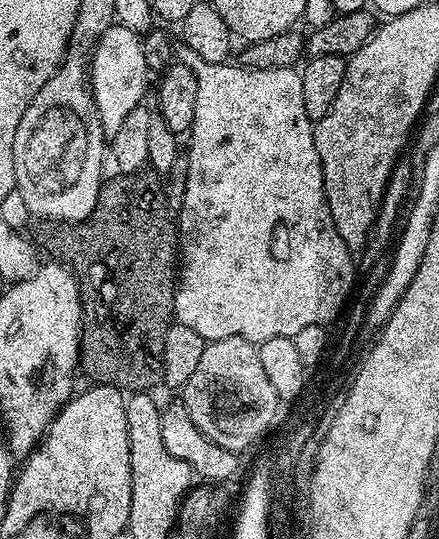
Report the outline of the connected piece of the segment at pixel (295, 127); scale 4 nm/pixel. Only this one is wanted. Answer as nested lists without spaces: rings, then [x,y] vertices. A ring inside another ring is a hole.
[[[196,61],[197,99],[194,106],[194,119],[190,130],[188,150],[188,169],[182,175],[184,198],[178,209],[178,280],[176,282],[176,307],[174,317],[177,322],[193,331],[198,331],[205,342],[241,337],[257,343],[266,339],[278,339],[298,335],[302,327],[315,325],[327,326],[340,313],[348,292],[352,289],[352,280],[356,269],[352,266],[353,250],[342,243],[334,215],[330,215],[330,203],[324,190],[322,163],[312,134],[314,123],[306,115],[306,103],[302,99],[302,79],[295,68],[291,69],[245,69],[239,63],[211,65],[205,61]]]

